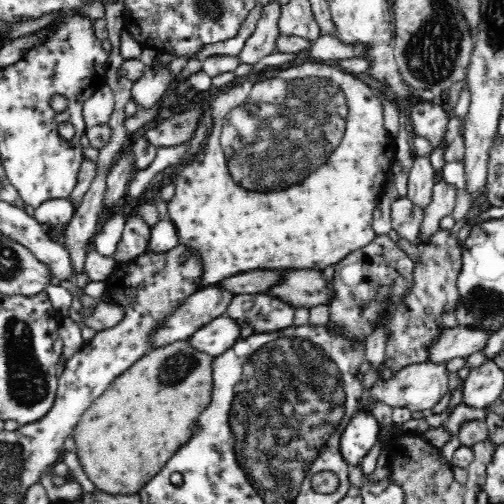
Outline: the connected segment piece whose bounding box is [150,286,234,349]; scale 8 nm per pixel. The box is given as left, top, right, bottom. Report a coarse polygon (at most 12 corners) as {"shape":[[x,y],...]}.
{"shape":[[216,286],[184,298],[150,349],[179,340],[226,314],[234,294]]}

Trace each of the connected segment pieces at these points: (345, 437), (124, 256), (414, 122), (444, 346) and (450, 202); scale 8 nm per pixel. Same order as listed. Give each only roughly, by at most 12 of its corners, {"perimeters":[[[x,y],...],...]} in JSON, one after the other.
{"perimeters":[[[360,409],[340,436],[340,453],[360,464],[380,431],[378,419]],[[142,217],[127,219],[116,262],[138,258],[149,245],[151,227]],[[420,100],[403,126],[442,143],[450,117],[444,104]],[[444,328],[428,361],[468,358],[483,350],[488,329]],[[441,176],[423,210],[419,238],[425,244],[452,214],[456,189]]]}

